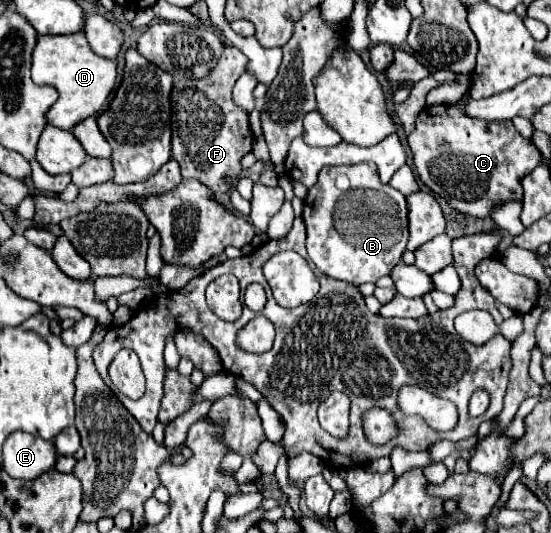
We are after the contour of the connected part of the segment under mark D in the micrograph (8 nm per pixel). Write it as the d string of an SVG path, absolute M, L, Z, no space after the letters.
M85 33L73 35L43 35L33 53L33 81L53 85L59 91L59 101L49 109L47 121L59 129L71 131L77 123L107 109L111 91L117 79L117 61L91 53Z

